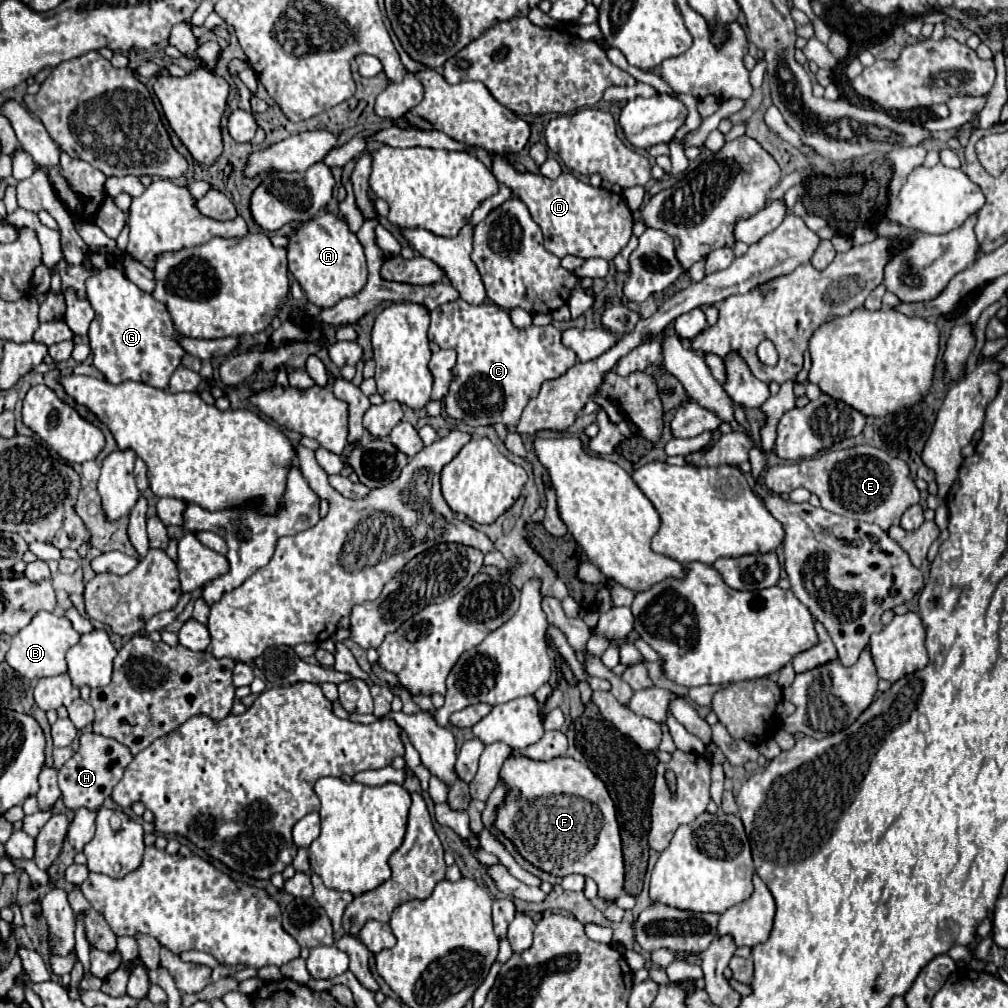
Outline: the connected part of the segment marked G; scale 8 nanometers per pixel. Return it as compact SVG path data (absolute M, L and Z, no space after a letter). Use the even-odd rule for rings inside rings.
M106 268L106 270L92 274L86 280L86 296L96 314L90 324L90 330L88 330L90 348L94 354L94 366L112 384L134 380L134 382L142 382L142 384L148 384L154 388L168 388L170 374L180 366L184 350L180 348L180 344L176 344L176 336L180 336L180 334L176 332L176 328L172 328L172 320L170 320L164 304L154 300L152 294L146 294L144 290L140 290L116 268Z

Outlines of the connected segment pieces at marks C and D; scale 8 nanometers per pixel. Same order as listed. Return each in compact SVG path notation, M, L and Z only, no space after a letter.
M458 298L432 310L430 318L428 338L440 348L454 348L458 352L452 382L444 396L444 410L448 418L472 428L494 426L498 422L516 428L528 398L540 392L542 382L562 376L576 364L576 354L562 344L558 328L548 324L520 330L512 324L508 310L492 302L474 306Z
M492 154L492 174L528 206L532 220L542 228L546 250L558 258L572 254L584 260L594 256L612 260L632 236L634 218L622 194L594 188L570 172L560 174L556 180L532 172L518 172L504 154Z

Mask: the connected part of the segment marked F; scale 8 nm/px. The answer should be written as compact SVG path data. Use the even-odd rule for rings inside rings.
M510 756L500 778L510 786L510 796L498 812L496 830L504 832L530 864L560 878L568 874L590 876L598 884L598 898L616 902L624 894L622 840L616 808L604 782L584 762L568 756L550 762Z

